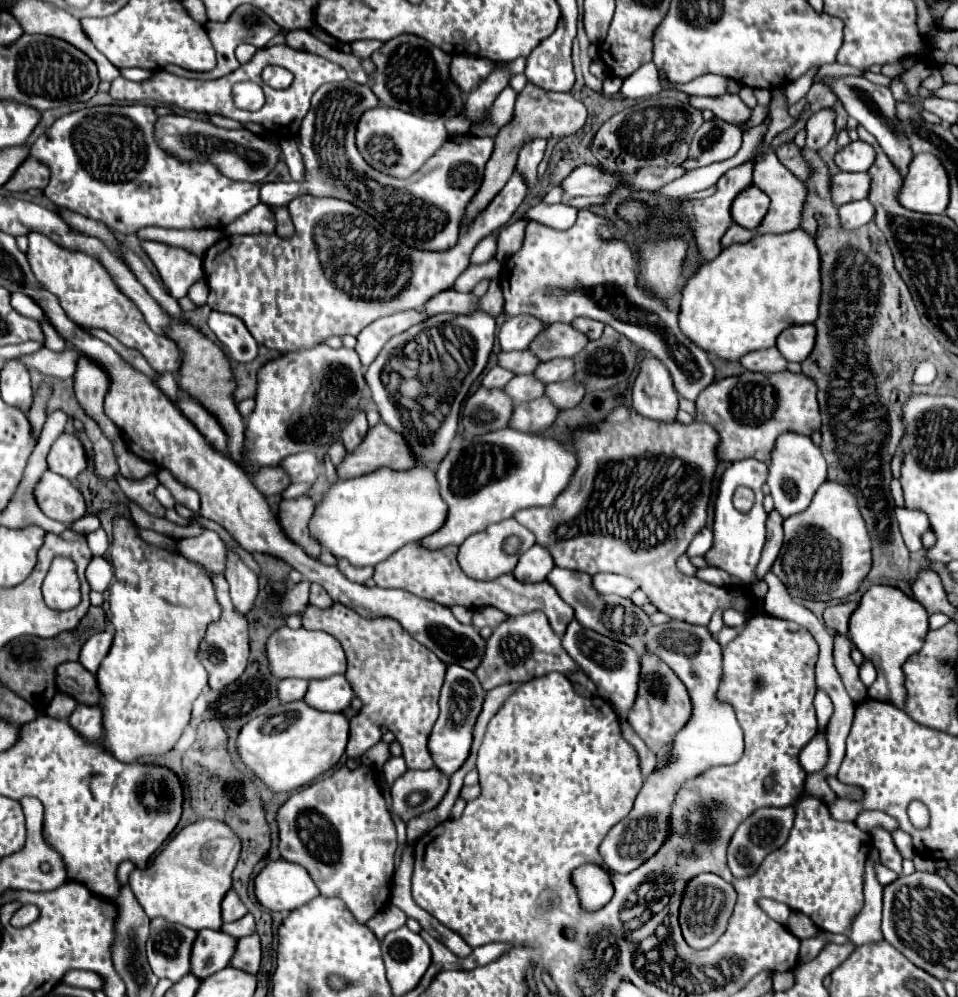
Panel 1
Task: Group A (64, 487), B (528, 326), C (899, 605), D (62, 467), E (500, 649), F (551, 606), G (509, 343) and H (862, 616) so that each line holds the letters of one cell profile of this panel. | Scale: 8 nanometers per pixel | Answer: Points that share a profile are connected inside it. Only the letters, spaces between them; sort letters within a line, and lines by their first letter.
A
B G
C H
D
E
F

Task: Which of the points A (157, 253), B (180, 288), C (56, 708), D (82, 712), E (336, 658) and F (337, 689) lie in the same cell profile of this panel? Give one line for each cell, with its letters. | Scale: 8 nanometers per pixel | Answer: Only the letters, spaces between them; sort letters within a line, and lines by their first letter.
A B
C
D
E
F

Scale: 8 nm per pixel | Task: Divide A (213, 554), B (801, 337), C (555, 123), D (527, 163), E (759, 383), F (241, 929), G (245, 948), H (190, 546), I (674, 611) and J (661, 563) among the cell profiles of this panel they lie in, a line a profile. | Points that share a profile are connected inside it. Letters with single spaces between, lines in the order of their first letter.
A H
B
C
D
E
F
G
I J

